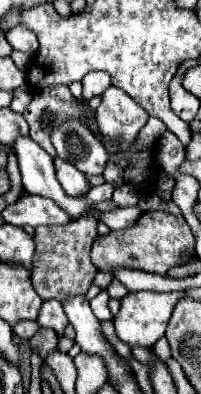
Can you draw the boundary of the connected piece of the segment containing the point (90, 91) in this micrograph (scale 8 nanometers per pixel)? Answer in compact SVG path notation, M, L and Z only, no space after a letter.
M94 71L94 73L88 73L84 79L82 79L82 87L84 87L84 101L90 101L92 97L96 95L102 95L108 87L110 87L110 75L106 75L104 71Z

